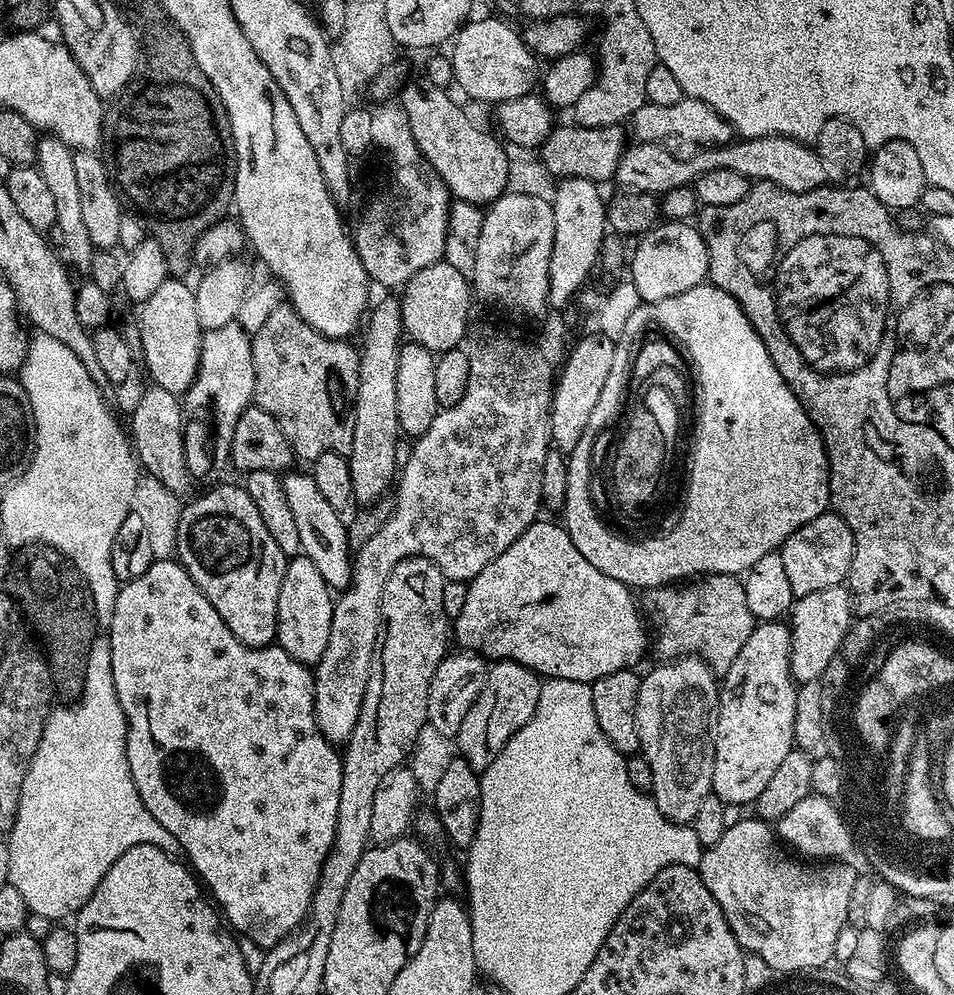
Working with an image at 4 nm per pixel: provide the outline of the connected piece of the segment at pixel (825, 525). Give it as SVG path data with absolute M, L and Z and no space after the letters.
M829 510L806 522L806 526L794 530L794 534L786 538L778 551L786 569L792 595L799 598L814 594L814 590L841 587L848 580L848 571L852 565L852 557L856 554L856 547L850 526L846 526L844 517Z

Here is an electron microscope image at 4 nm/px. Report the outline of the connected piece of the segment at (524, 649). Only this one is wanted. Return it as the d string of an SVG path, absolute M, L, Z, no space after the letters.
M537 518L505 552L498 554L498 558L494 558L494 562L490 562L490 566L486 566L486 570L482 570L482 574L478 574L467 585L468 593L464 596L464 605L461 606L460 613L457 616L455 613L454 616L454 636L455 639L457 636L464 643L461 645L465 649L478 652L489 661L513 660L532 669L541 678L577 680L583 684L591 684L592 681L602 678L606 674L614 674L632 666L632 663L648 648L648 632L644 629L643 622L640 621L640 612L636 609L635 598L628 596L632 595L629 589L621 586L617 580L607 579L600 572L596 572L594 566L590 566L586 562L586 558L582 558L582 554L578 554L578 548L574 546L563 523L551 524L550 521L544 519Z

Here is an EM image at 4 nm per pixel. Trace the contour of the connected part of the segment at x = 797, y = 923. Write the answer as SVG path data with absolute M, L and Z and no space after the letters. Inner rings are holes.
M753 819L740 820L737 824L736 821L729 823L722 838L701 851L698 871L702 882L706 882L706 890L710 890L710 894L714 894L714 898L722 906L727 922L745 953L758 955L759 958L768 956L768 944L772 944L772 936L776 936L776 944L780 944L780 974L792 974L792 964L813 964L814 967L820 967L820 960L824 960L824 956L830 956L828 952L835 957L832 940L837 941L838 932L848 924L850 893L854 890L857 869L852 869L848 862L824 862L819 865L821 868L811 868L808 865L811 863L799 859L783 860L776 856L781 845L773 829L764 820ZM796 940L800 940L800 952L792 952L792 948L796 948Z

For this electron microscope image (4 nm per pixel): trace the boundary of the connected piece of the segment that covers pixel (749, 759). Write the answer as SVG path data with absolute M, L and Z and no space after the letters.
M780 620L760 622L746 638L738 658L730 662L730 670L723 673L720 684L720 708L716 711L716 753L712 792L725 805L748 804L757 801L766 790L778 766L794 748L795 702L797 681L792 675L792 633L787 623Z

